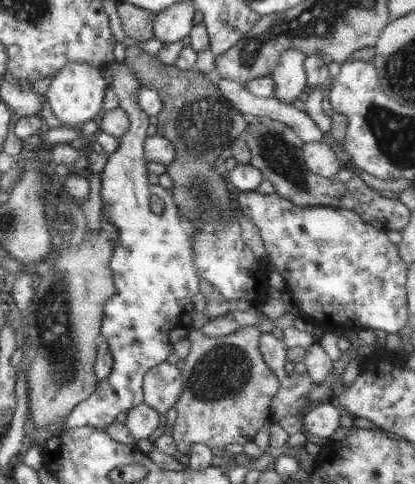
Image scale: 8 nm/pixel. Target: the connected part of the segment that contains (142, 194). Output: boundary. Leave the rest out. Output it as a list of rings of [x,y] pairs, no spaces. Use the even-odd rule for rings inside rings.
[[[116,61],[113,65],[113,79],[109,80],[110,88],[116,93],[121,107],[129,117],[130,127],[119,137],[119,148],[107,155],[107,163],[100,172],[101,199],[103,207],[101,214],[119,228],[120,240],[113,241],[113,256],[111,256],[111,274],[115,294],[103,306],[103,322],[101,322],[101,336],[107,341],[107,348],[111,349],[113,364],[107,378],[96,384],[96,390],[87,397],[86,401],[76,404],[75,408],[66,416],[65,425],[60,435],[78,427],[91,427],[106,430],[123,411],[144,402],[144,376],[151,367],[167,361],[174,351],[175,343],[187,338],[192,326],[192,317],[197,312],[193,303],[193,296],[200,292],[198,276],[195,270],[195,256],[193,244],[186,223],[180,216],[178,208],[173,204],[171,196],[161,185],[151,184],[147,179],[147,161],[144,156],[144,142],[149,128],[149,115],[143,111],[138,102],[138,93],[143,88],[133,69],[127,67],[124,61]],[[151,204],[163,204],[161,212],[153,212]]]

